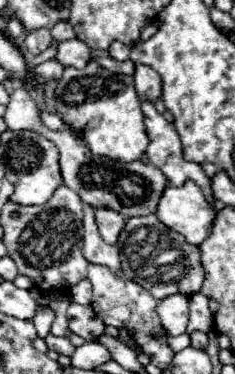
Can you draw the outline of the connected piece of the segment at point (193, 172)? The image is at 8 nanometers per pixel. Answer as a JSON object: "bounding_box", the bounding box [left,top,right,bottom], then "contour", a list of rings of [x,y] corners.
{"bounding_box":[142,101,214,205],"contour":[[[142,101],[142,113],[144,113],[144,125],[146,125],[146,133],[150,137],[150,143],[148,143],[148,149],[146,149],[146,155],[150,159],[150,163],[154,167],[158,167],[166,179],[172,183],[172,185],[182,185],[186,179],[192,179],[200,189],[202,189],[206,200],[214,205],[214,198],[210,189],[210,179],[204,175],[204,171],[200,169],[198,163],[192,163],[192,161],[186,161],[182,157],[182,145],[180,145],[180,137],[174,129],[174,125],[170,121],[166,121],[156,109],[154,109],[154,103],[152,101]]]}

